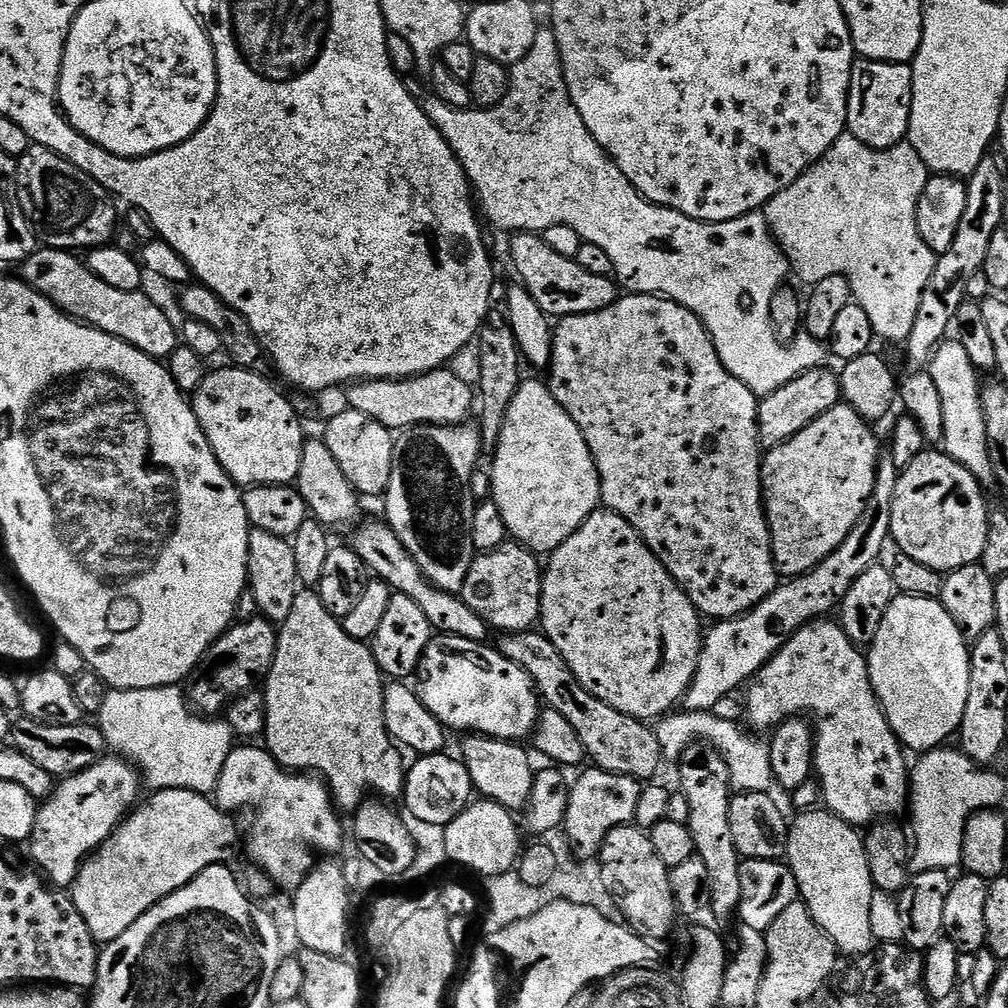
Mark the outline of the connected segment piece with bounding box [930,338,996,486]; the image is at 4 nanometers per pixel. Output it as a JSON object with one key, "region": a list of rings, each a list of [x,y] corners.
{"region":[[[948,338],[941,343],[930,361],[930,373],[938,393],[942,398],[942,413],[945,419],[945,434],[942,443],[943,451],[950,459],[958,462],[981,485],[988,486],[996,480],[996,470],[988,453],[988,435],[984,407],[980,401],[982,383],[977,368],[971,364],[970,356],[956,338]]]}

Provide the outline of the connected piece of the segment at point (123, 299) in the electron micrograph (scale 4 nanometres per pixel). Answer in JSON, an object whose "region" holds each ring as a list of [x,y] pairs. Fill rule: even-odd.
{"region":[[[37,249],[34,255],[23,261],[21,279],[32,285],[72,319],[92,325],[110,335],[122,338],[130,345],[142,350],[147,356],[159,360],[167,359],[180,346],[178,328],[168,320],[166,314],[144,295],[142,291],[115,290],[98,278],[84,263],[67,249]]]}

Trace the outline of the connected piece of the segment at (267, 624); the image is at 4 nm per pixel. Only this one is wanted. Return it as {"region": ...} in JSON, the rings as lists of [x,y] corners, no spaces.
{"region":[[[265,618],[233,623],[227,632],[222,633],[212,643],[206,659],[187,681],[186,695],[189,705],[197,713],[212,718],[223,713],[237,696],[253,691],[272,668],[277,635],[277,625]]]}

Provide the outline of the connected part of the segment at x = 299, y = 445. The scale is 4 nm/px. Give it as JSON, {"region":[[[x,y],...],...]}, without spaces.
{"region":[[[227,366],[209,371],[202,386],[191,397],[190,403],[218,462],[237,486],[257,484],[295,485],[298,470],[302,466],[302,450],[306,443],[304,428],[300,425],[301,413],[297,412],[293,401],[287,400],[268,380],[263,380],[256,370],[239,366]]]}

